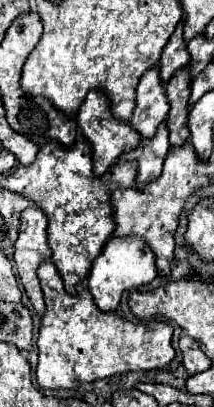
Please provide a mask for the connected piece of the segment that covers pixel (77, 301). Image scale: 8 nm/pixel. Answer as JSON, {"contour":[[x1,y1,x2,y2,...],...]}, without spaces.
{"contour":[[51,262,39,266,39,280,45,294,47,312,41,322,37,346,39,366,37,382,43,390,75,390,83,384,111,378,133,370,159,370,169,366,175,358,171,346,173,328,165,322,129,322,121,314,105,314,97,310,91,292,85,286,77,288,75,296,69,296,63,288,63,280]]}

